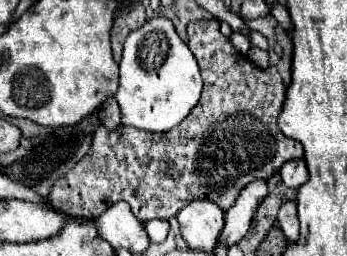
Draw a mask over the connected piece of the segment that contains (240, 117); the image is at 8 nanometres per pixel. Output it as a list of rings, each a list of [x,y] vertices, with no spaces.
[[[215,18],[191,22],[187,26],[187,36],[187,46],[197,58],[203,76],[203,94],[195,110],[189,112],[189,118],[185,118],[181,126],[175,126],[165,134],[155,134],[129,126],[121,126],[121,130],[107,130],[99,126],[93,134],[89,152],[75,164],[75,168],[71,168],[53,184],[47,198],[55,210],[73,218],[97,220],[111,204],[125,200],[141,222],[149,222],[155,218],[169,220],[191,200],[207,198],[213,200],[223,212],[227,212],[247,184],[259,178],[269,180],[273,174],[279,172],[285,162],[303,158],[303,146],[287,138],[277,126],[287,88],[279,72],[273,66],[261,70],[251,64],[243,54],[239,54],[233,48],[231,40],[219,32],[219,20]]]

